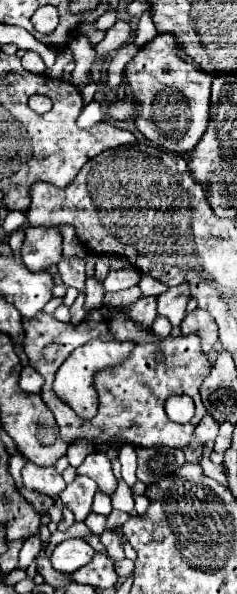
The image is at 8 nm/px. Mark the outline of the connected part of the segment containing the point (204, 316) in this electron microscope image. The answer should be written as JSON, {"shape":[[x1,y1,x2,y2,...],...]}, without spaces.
{"shape":[[195,308,193,312,189,312,185,316,185,320,181,322,181,332,183,334,199,334,201,340,203,340,203,352,211,352,213,346,217,344,219,340,219,328,215,324,215,320,211,318,211,314,207,310,201,310,201,308]]}

